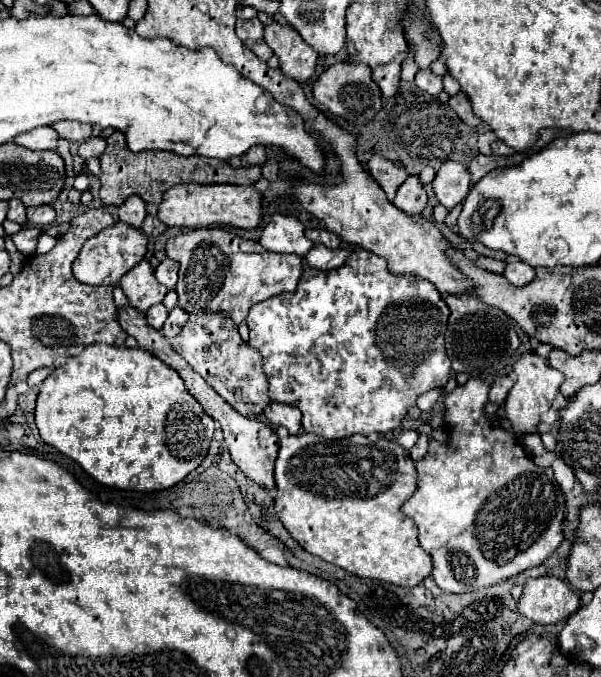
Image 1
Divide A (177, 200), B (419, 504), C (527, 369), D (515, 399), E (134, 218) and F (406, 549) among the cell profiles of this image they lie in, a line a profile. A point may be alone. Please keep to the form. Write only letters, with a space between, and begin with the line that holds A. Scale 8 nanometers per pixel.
A
B
C D
E
F

